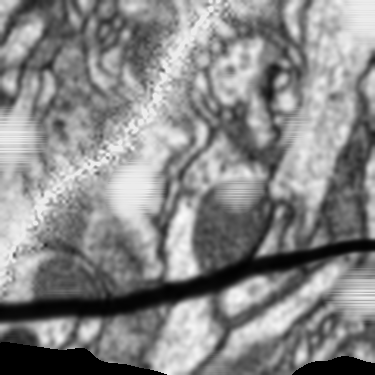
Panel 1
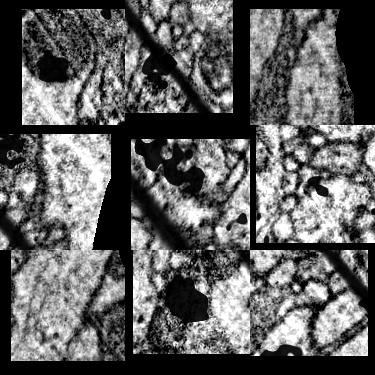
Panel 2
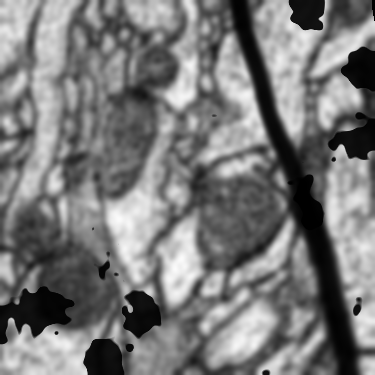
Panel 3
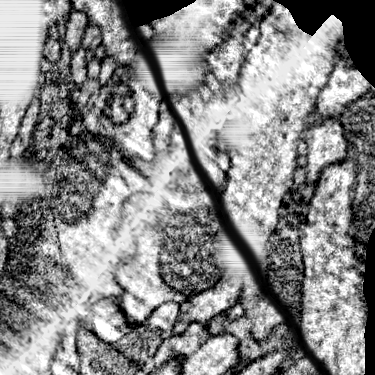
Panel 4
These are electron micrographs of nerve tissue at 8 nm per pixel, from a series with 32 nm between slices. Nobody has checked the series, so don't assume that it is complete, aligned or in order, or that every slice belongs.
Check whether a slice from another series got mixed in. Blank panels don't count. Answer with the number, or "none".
none

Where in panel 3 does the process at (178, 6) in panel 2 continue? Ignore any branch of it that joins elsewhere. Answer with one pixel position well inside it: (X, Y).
(110, 5)

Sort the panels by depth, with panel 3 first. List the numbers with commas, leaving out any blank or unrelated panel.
3, 4, 2, 1

